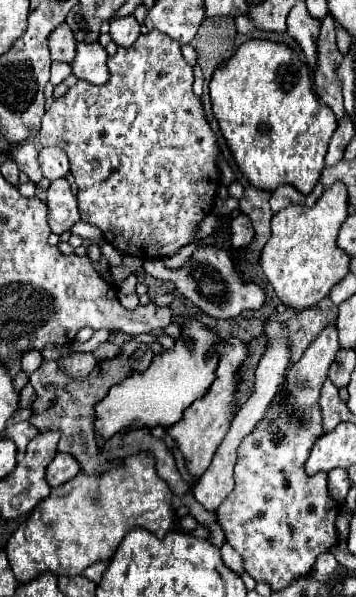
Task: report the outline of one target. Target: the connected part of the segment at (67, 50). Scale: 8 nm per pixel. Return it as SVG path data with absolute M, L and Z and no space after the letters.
M67 23L57 27L49 35L49 49L51 49L51 59L53 61L71 63L71 59L75 59L75 45L77 45L77 41L75 41L71 29L67 27Z

